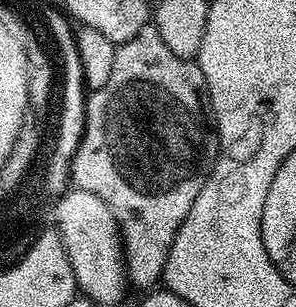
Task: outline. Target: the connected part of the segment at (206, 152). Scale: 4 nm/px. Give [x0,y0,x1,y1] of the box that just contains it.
[72,23,221,291]

